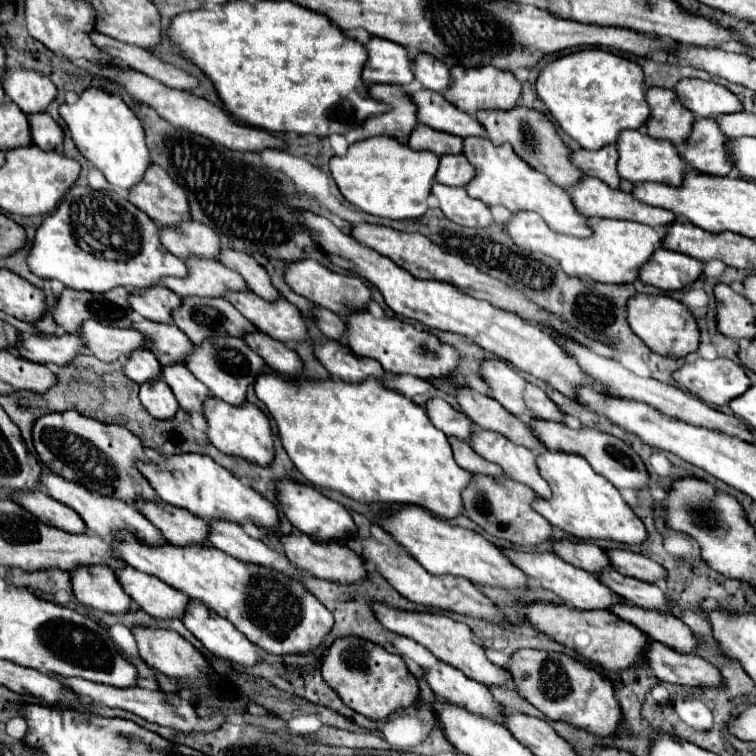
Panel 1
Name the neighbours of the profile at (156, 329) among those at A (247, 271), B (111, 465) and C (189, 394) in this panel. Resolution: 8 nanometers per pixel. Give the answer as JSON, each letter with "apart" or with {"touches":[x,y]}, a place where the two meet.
{"A":"apart","B":"apart","C":{"touches":[173,363]}}

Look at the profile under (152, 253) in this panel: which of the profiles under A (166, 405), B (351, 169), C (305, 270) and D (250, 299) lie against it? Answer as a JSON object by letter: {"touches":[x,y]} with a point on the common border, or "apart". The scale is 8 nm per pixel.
{"A":"apart","B":"apart","C":"apart","D":"apart"}

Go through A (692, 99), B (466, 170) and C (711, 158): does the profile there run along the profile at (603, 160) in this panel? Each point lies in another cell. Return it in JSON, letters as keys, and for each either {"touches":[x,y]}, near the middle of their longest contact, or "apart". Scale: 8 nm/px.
{"A":"apart","B":"apart","C":"apart"}

